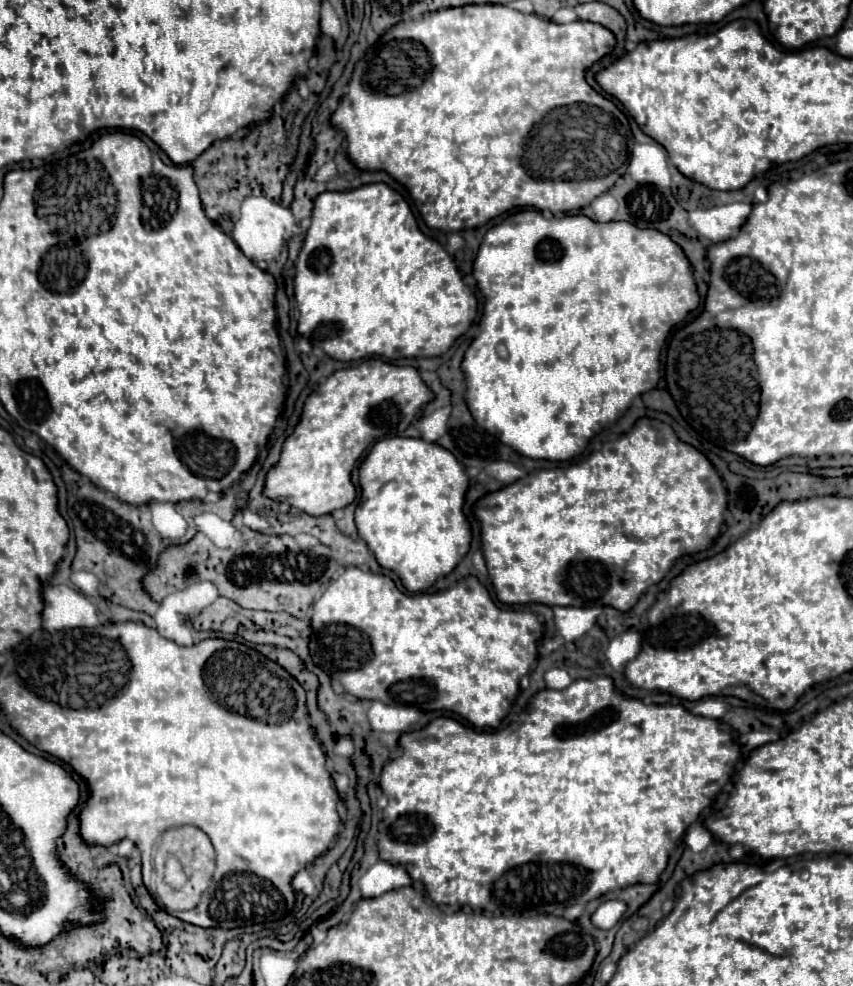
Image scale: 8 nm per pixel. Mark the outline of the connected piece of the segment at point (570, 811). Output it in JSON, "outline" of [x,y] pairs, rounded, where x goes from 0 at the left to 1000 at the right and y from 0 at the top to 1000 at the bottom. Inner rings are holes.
{"outline":[[[716,687],[676,689],[658,701],[632,701],[625,707],[623,725],[601,741],[562,743],[533,729],[515,727],[494,741],[472,743],[468,754],[472,758],[472,768],[456,772],[447,786],[447,802],[458,810],[449,823],[456,847],[449,847],[442,855],[447,871],[477,877],[482,891],[494,894],[503,906],[503,912],[512,918],[547,916],[555,922],[571,922],[578,928],[597,926],[611,930],[627,930],[632,926],[660,928],[667,918],[691,916],[707,906],[721,904],[723,900],[730,902],[747,896],[768,896],[780,883],[787,863],[801,853],[808,837],[812,837],[824,820],[836,814],[845,800],[857,792],[864,772],[871,770],[871,756],[866,754],[866,747],[862,747],[859,741],[848,741],[841,729],[812,725],[798,715],[756,715],[749,709],[728,705]]]}

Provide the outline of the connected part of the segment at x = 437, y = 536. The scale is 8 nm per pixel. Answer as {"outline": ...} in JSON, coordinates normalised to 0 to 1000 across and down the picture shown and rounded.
{"outline":[[[482,443],[447,445],[433,457],[423,472],[423,510],[416,518],[416,530],[421,543],[430,549],[447,575],[463,579],[477,599],[491,601],[505,595],[512,587],[526,583],[552,555],[552,530],[545,524],[545,500],[550,496],[550,484],[545,474],[529,457],[522,457],[512,449]]]}

